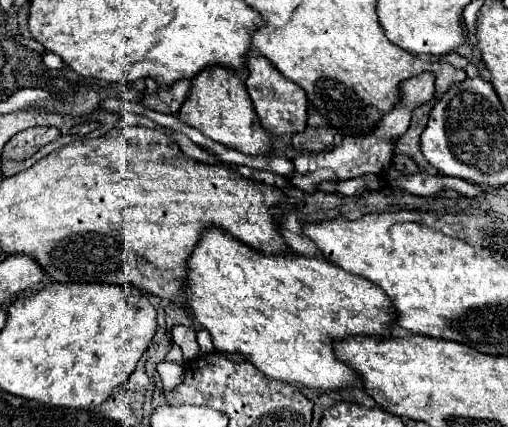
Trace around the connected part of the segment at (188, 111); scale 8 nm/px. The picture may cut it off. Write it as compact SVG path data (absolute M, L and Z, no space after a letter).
M208 66L208 70L192 78L192 88L178 112L178 120L192 128L198 128L204 136L212 138L214 142L220 142L242 154L268 156L272 150L272 142L260 126L260 118L252 106L242 78L238 76L238 72L222 66Z

